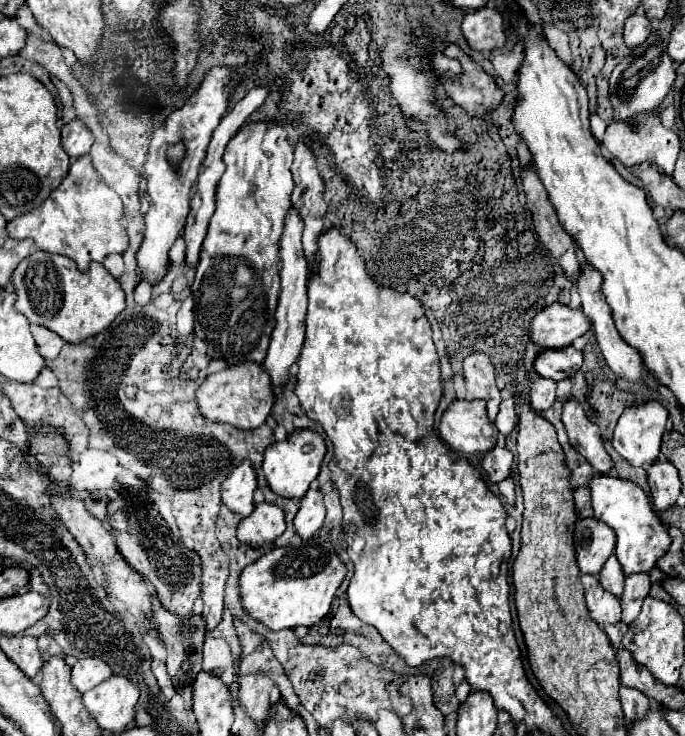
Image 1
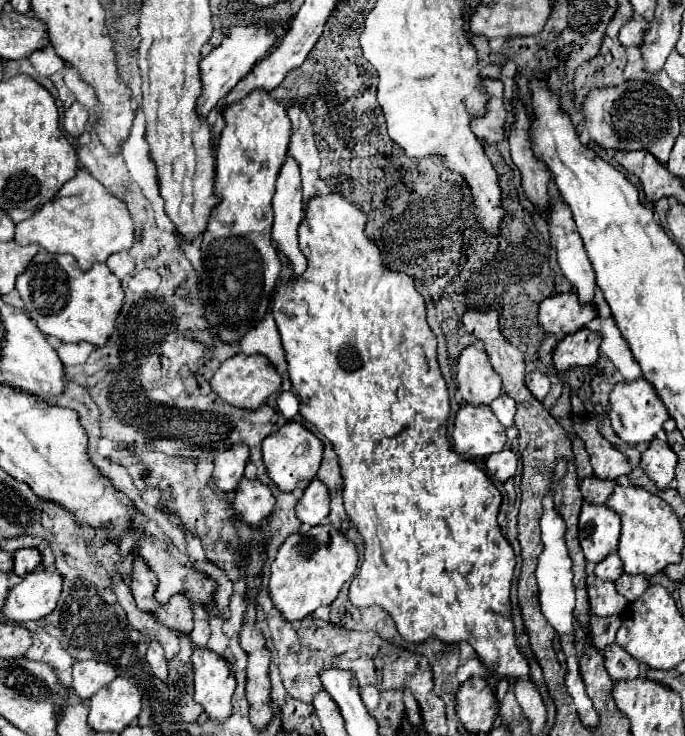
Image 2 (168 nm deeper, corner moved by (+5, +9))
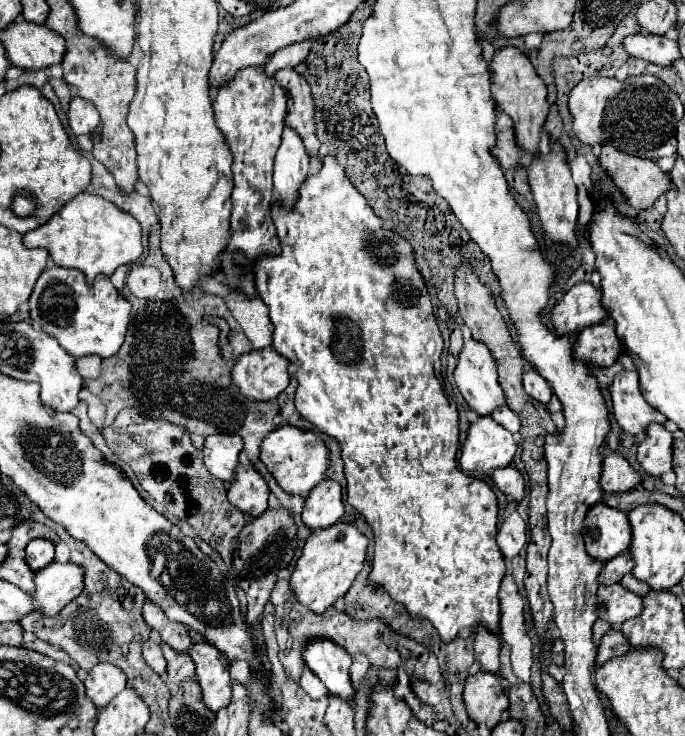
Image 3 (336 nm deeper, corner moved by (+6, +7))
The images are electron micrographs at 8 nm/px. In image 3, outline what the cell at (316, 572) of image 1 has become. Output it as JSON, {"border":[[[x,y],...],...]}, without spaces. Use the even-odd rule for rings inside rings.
{"border":[[[337,522],[335,526],[329,526],[325,530],[313,532],[303,546],[301,558],[295,562],[293,574],[291,574],[291,590],[299,604],[311,608],[313,612],[325,612],[335,600],[343,598],[349,586],[353,584],[355,576],[361,572],[365,554],[367,554],[369,540],[351,524]]]}

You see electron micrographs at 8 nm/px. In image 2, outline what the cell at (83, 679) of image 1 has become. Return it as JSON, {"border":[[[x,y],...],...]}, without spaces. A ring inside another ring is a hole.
{"border":[[[84,660],[74,664],[74,692],[88,702],[98,690],[108,686],[116,678],[116,670],[110,664],[96,662],[96,660]]]}

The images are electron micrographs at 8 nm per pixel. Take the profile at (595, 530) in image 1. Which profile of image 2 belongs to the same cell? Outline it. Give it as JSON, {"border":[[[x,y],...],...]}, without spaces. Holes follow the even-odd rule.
{"border":[[[586,504],[580,514],[580,544],[588,562],[600,562],[618,550],[620,516],[608,506]]]}

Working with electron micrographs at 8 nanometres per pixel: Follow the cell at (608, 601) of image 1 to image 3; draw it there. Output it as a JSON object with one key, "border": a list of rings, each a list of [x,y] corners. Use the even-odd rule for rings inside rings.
{"border":[[[621,584],[599,586],[597,592],[597,614],[603,616],[609,624],[621,626],[625,620],[635,618],[641,612],[641,596],[625,590]]]}

